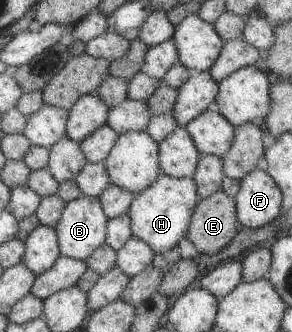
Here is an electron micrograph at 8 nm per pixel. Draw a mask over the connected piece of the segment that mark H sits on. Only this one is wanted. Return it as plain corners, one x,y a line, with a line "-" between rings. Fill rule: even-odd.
159,174
145,190
137,193
127,209
130,233
149,246
153,253
167,252
185,238
193,206
198,200
191,177
175,178

